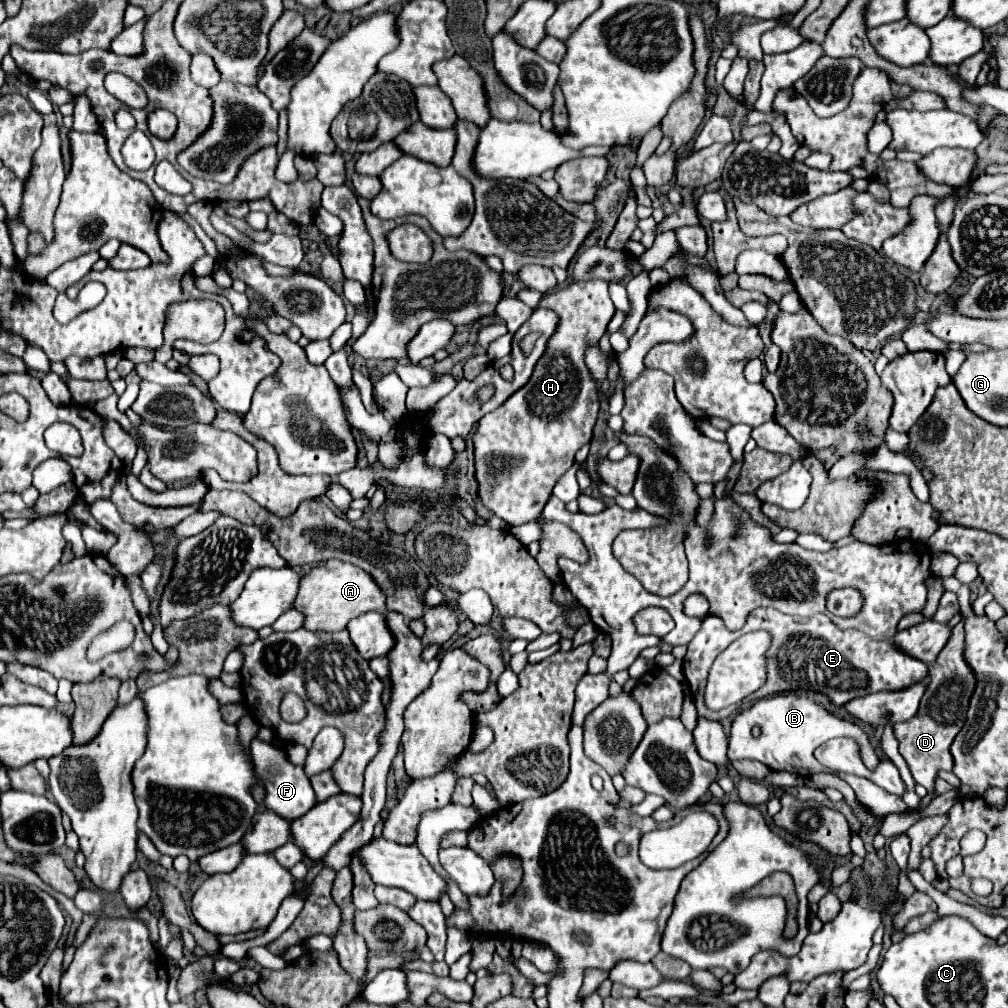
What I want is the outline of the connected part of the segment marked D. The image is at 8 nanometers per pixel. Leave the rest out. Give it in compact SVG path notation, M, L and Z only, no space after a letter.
M960 620L948 638L948 644L940 650L936 662L928 664L928 686L920 700L920 708L916 716L904 724L894 726L894 736L900 744L900 754L908 762L908 768L918 784L922 784L928 794L934 794L934 783L938 770L952 770L954 758L950 754L950 744L964 726L968 700L976 686L976 678L972 678L972 670L962 656L964 646L964 620Z

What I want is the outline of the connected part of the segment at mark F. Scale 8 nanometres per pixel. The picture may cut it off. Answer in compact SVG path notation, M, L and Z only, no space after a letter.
M254 738L254 742L252 742L252 760L254 760L254 770L260 776L258 780L266 790L264 806L268 810L276 812L278 816L282 816L286 820L294 820L294 818L304 816L316 804L314 790L310 786L308 776L304 774L304 768L292 764L284 750L276 748L274 744L266 744L266 742L260 742L258 738Z

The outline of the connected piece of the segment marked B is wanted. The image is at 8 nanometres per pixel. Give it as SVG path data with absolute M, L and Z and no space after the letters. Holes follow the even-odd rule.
M776 694L772 698L758 700L756 704L742 710L734 718L732 730L730 730L730 748L728 748L728 752L730 752L732 760L758 760L774 772L788 770L788 772L796 772L800 776L810 776L810 772L812 774L826 772L826 768L820 766L820 762L814 758L814 750L820 744L824 744L826 740L836 738L836 736L848 736L852 740L856 740L866 766L868 768L876 766L878 756L874 754L874 748L872 748L866 732L858 724L850 724L846 720L836 718L834 714L826 712L822 706L818 706L810 698ZM756 726L760 728L760 736L754 738L752 730Z

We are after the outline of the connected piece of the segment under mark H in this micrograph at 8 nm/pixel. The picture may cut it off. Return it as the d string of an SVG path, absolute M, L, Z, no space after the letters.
M576 282L566 288L560 288L558 292L550 292L542 298L540 302L542 308L548 308L558 314L558 326L552 338L546 344L546 352L540 356L534 374L530 376L528 384L522 386L516 394L512 394L504 406L498 410L486 414L472 436L474 442L474 478L478 484L478 498L480 502L500 516L504 522L510 526L520 526L526 522L538 522L542 530L540 538L540 552L536 556L538 566L542 572L552 580L558 582L558 566L556 560L560 556L570 558L574 562L588 562L588 550L582 542L580 536L576 536L574 530L568 530L566 524L560 522L548 522L542 518L542 510L548 504L552 496L552 488L558 482L562 474L566 474L574 466L574 454L590 444L596 434L596 416L598 416L598 392L596 392L596 382L592 380L586 364L584 364L584 348L586 342L600 340L602 334L606 332L608 322L612 320L616 308L608 296L608 284L606 282Z

